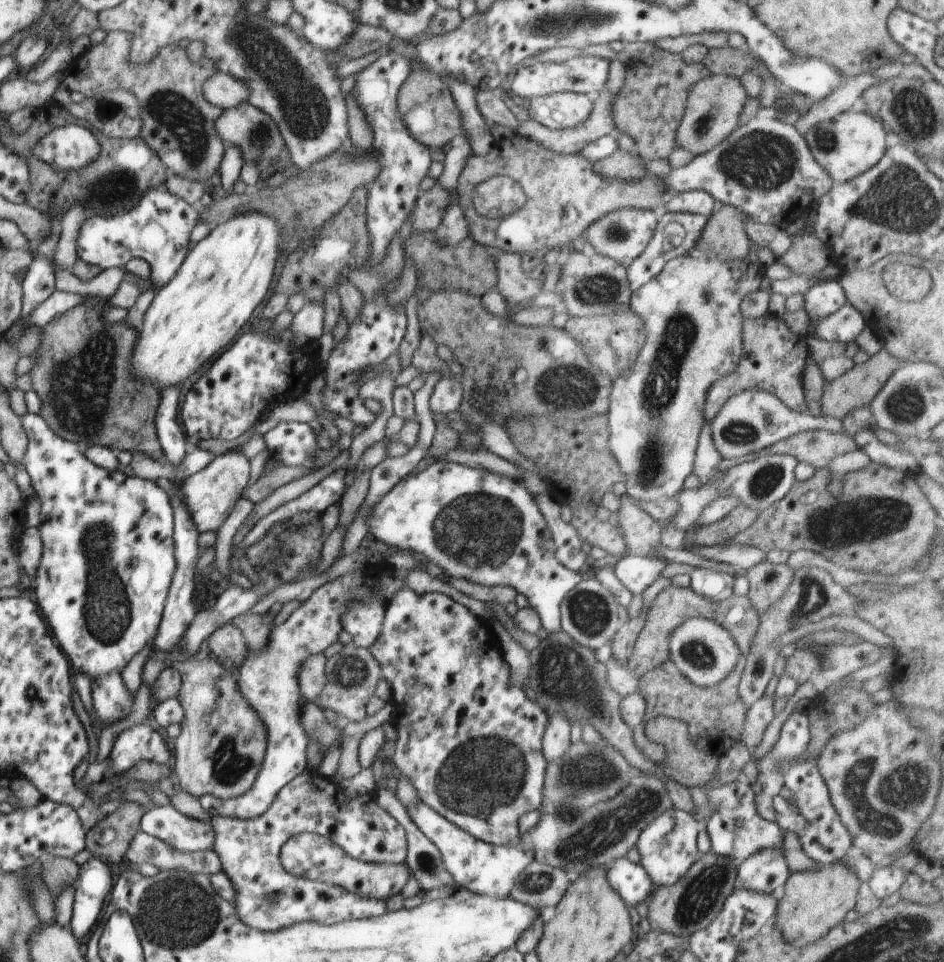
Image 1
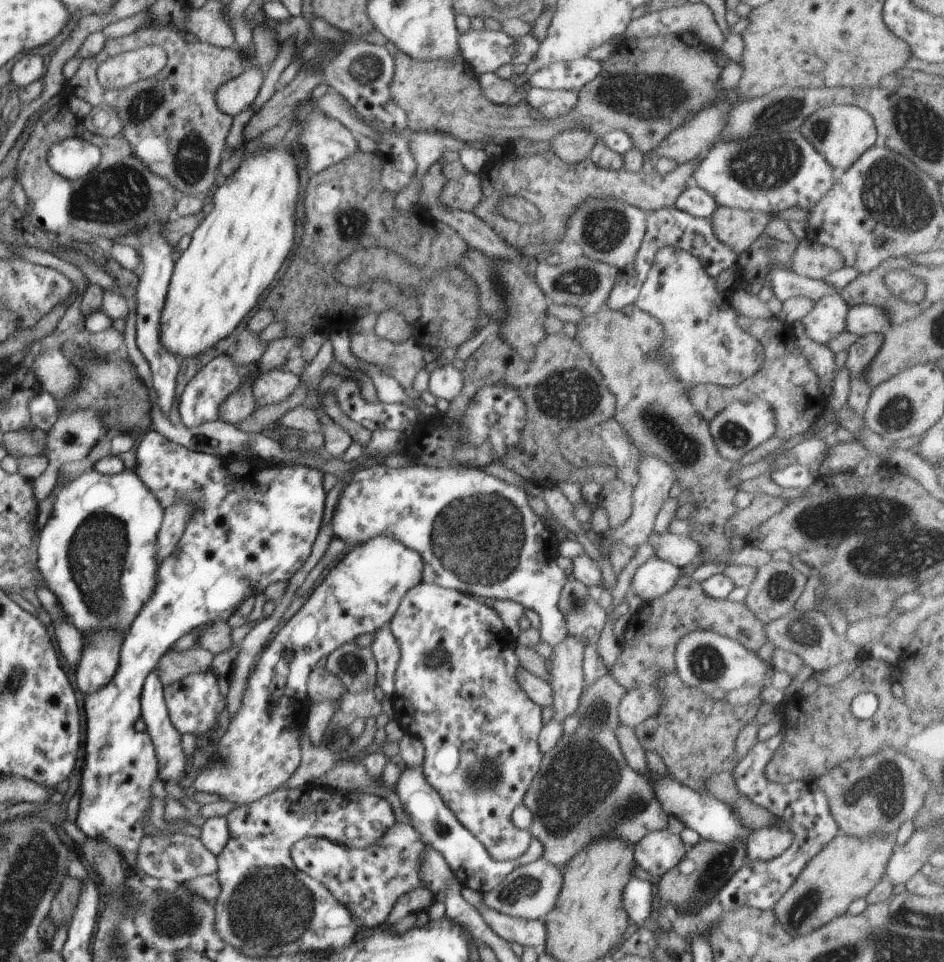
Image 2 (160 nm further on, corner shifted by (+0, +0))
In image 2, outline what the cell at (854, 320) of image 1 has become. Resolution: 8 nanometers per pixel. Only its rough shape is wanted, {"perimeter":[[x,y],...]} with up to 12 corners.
{"perimeter":[[865,304],[850,308],[845,330],[884,333],[890,315]]}

